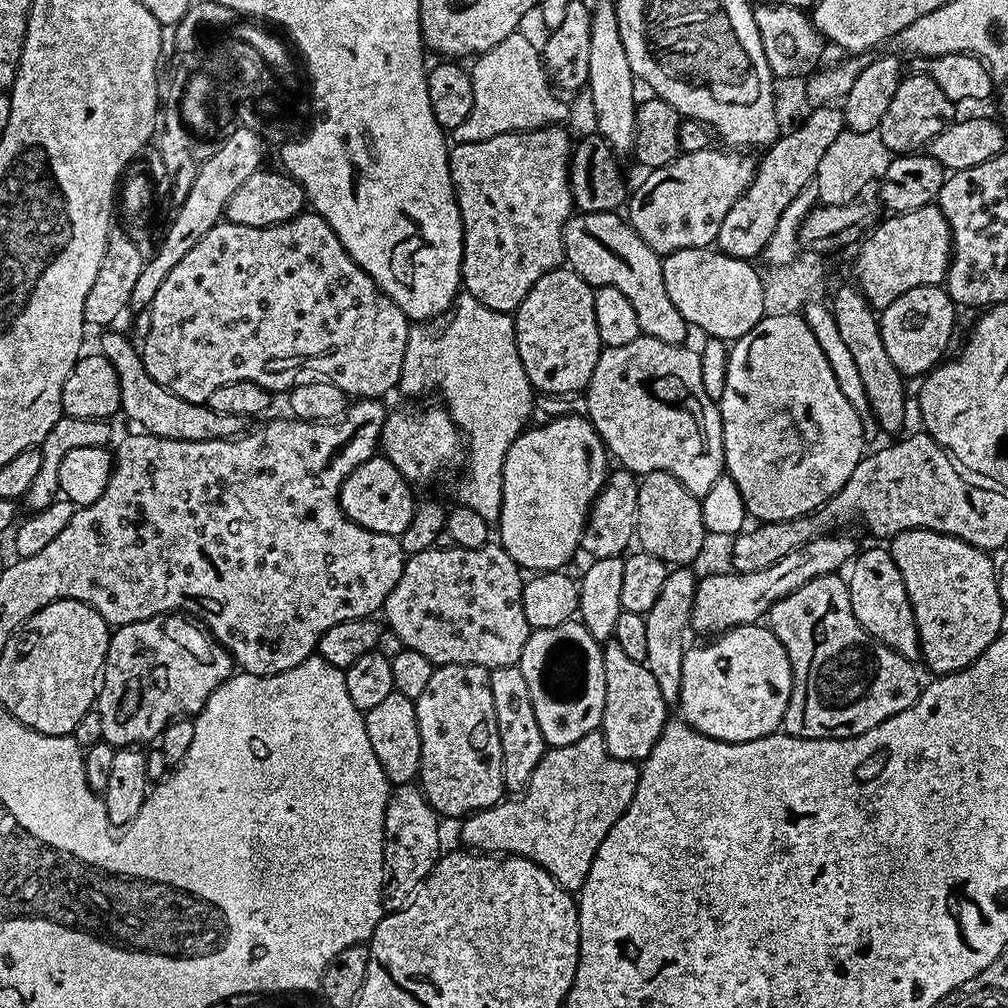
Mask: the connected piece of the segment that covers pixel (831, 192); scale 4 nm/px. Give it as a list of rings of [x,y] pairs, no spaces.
[[[845,130],[826,150],[816,171],[821,205],[844,205],[853,203],[876,179],[882,178],[889,169],[894,153],[882,141],[878,130],[849,132]]]

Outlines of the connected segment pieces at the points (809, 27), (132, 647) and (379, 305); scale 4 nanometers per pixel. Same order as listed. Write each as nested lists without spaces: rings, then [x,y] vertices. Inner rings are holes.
[[[782,2],[776,4],[759,4],[753,9],[755,24],[762,38],[762,48],[766,60],[775,79],[805,79],[807,77],[807,100],[811,107],[825,107],[834,104],[847,96],[861,70],[865,68],[867,59],[852,56],[845,62],[843,70],[822,70],[812,77],[807,75],[817,66],[826,42],[811,22],[811,17],[801,9],[788,7]]]
[[[187,615],[151,616],[119,625],[108,642],[102,679],[98,684],[98,699],[94,705],[102,718],[103,743],[117,749],[144,746],[147,740],[155,741],[171,720],[192,718],[202,711],[210,694],[214,694],[214,690],[233,672],[234,661],[226,649]]]
[[[305,210],[293,220],[287,220],[274,226],[259,228],[258,226],[242,226],[241,224],[229,224],[221,222],[215,224],[210,230],[206,230],[206,238],[190,250],[166,274],[166,282],[154,294],[154,302],[151,309],[150,330],[142,340],[142,355],[144,358],[144,369],[163,388],[169,388],[178,398],[186,398],[186,402],[198,402],[207,404],[210,394],[218,390],[218,386],[227,386],[230,382],[258,382],[267,392],[273,394],[287,393],[297,384],[309,379],[319,378],[328,380],[334,386],[352,398],[384,398],[391,388],[395,389],[400,383],[402,374],[402,357],[406,354],[406,338],[410,321],[398,306],[385,292],[346,254],[342,242],[338,242],[338,234],[330,230],[330,226],[317,212]]]

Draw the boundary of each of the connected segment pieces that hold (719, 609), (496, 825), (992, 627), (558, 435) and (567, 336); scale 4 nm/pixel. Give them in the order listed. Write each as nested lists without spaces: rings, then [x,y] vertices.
[[[829,534],[814,538],[810,542],[806,542],[806,546],[794,550],[794,554],[786,554],[786,558],[774,562],[774,566],[766,566],[766,570],[758,570],[757,572],[725,570],[725,572],[716,572],[713,576],[701,575],[696,581],[696,593],[694,594],[692,622],[690,625],[691,631],[693,633],[695,631],[705,632],[705,637],[715,638],[721,632],[728,631],[729,628],[737,628],[743,624],[755,624],[763,621],[774,606],[774,602],[786,598],[786,594],[794,594],[794,590],[806,586],[806,582],[810,582],[814,578],[822,578],[823,576],[839,573],[841,571],[840,567],[844,563],[845,567],[857,555],[858,547],[856,548],[855,542],[844,535],[848,534]]]
[[[597,730],[586,734],[582,738],[578,738],[578,742],[570,742],[570,746],[562,746],[561,748],[549,747],[544,753],[542,762],[538,762],[538,766],[532,771],[532,777],[530,778],[528,787],[515,798],[505,798],[501,800],[495,808],[487,808],[481,812],[473,812],[471,816],[467,817],[467,819],[461,823],[464,825],[460,828],[460,836],[468,843],[465,845],[467,845],[469,849],[475,850],[480,854],[525,856],[526,859],[533,860],[539,868],[549,872],[564,888],[579,890],[586,882],[586,874],[590,874],[590,866],[594,862],[594,854],[598,850],[598,846],[602,846],[602,838],[606,838],[606,834],[610,834],[610,826],[614,826],[614,822],[618,822],[618,818],[622,818],[622,814],[630,806],[630,802],[634,798],[634,790],[638,790],[639,777],[639,767],[637,767],[633,761],[614,758],[614,754],[610,754],[606,750],[603,731]]]
[[[925,528],[906,530],[893,536],[890,551],[902,574],[902,582],[906,582],[906,594],[914,610],[914,622],[920,635],[922,664],[936,672],[932,674],[937,677],[969,668],[994,643],[1005,627],[1006,606],[998,590],[1000,578],[997,561],[992,561],[993,557],[980,548],[970,546],[970,542],[962,542],[944,532],[931,532]]]
[[[579,414],[553,416],[543,422],[545,424],[537,428],[525,428],[518,438],[514,438],[510,450],[506,450],[506,462],[502,466],[502,510],[498,521],[500,547],[514,558],[520,569],[532,574],[563,569],[564,563],[578,552],[592,503],[608,483],[610,475],[610,453],[591,420]]]
[[[567,266],[550,270],[516,307],[516,341],[522,370],[537,393],[580,394],[587,389],[602,351],[598,321],[594,319],[592,285]]]

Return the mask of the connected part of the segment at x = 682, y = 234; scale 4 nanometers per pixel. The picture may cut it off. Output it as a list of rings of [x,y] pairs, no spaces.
[[[716,147],[681,152],[666,166],[651,169],[645,175],[648,177],[637,186],[636,193],[633,191],[627,197],[628,223],[640,235],[642,242],[661,257],[678,250],[715,245],[726,214],[730,214],[734,202],[738,202],[750,186],[758,165],[757,157]]]

